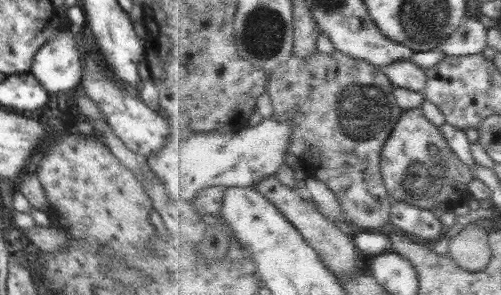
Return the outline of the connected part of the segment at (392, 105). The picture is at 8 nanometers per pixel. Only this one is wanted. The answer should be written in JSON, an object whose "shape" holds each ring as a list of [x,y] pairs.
{"shape":[[[316,50],[313,56],[307,58],[299,58],[295,53],[291,59],[284,62],[274,73],[270,75],[270,86],[268,88],[274,107],[274,116],[284,120],[290,116],[292,110],[298,110],[296,123],[294,124],[294,133],[292,136],[292,145],[290,152],[299,158],[299,163],[307,171],[308,176],[317,177],[326,182],[338,195],[343,203],[345,212],[348,214],[352,224],[356,228],[381,228],[385,226],[389,220],[392,220],[392,208],[396,198],[391,194],[389,187],[386,185],[384,174],[382,171],[382,162],[384,161],[384,150],[388,144],[389,138],[392,137],[396,126],[400,124],[400,120],[404,116],[404,107],[400,105],[400,101],[396,96],[396,84],[389,78],[389,75],[382,68],[375,66],[367,59],[354,58],[349,53],[343,53],[339,50],[332,55]]]}

